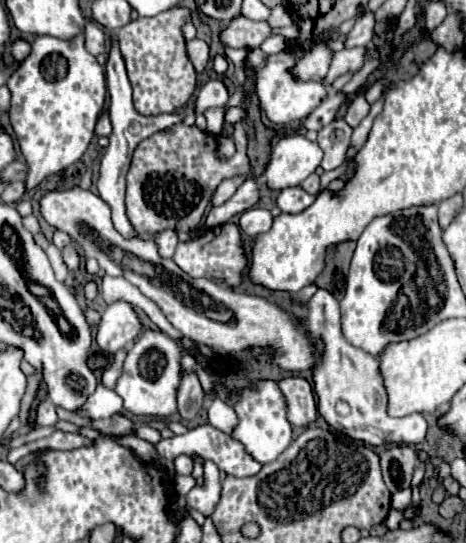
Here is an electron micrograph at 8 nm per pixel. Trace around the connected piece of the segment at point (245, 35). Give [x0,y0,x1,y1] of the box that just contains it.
[223,16,271,48]

